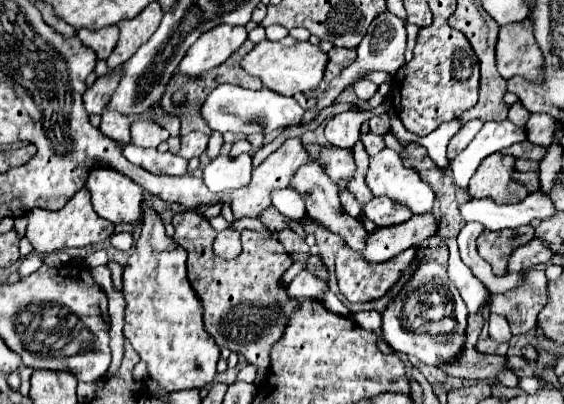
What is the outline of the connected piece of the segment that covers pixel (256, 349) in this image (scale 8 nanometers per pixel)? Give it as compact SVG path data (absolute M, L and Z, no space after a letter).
M190 210L178 212L174 216L172 224L176 228L176 232L172 236L174 242L178 242L178 246L182 246L188 252L188 260L186 260L188 280L190 280L194 294L202 302L202 308L204 308L202 318L204 318L206 332L214 340L220 340L220 344L224 348L236 350L238 354L244 354L250 364L256 364L258 366L256 384L260 384L262 378L266 378L268 368L270 368L270 348L282 336L282 330L286 328L290 314L294 314L294 310L298 310L298 302L286 296L286 288L278 286L280 276L292 266L290 256L286 254L284 246L274 236L264 238L262 234L258 234L254 230L242 230L242 254L234 260L224 260L224 258L218 258L212 250L212 242L216 238L216 232L210 230L210 222L202 214L190 212Z

